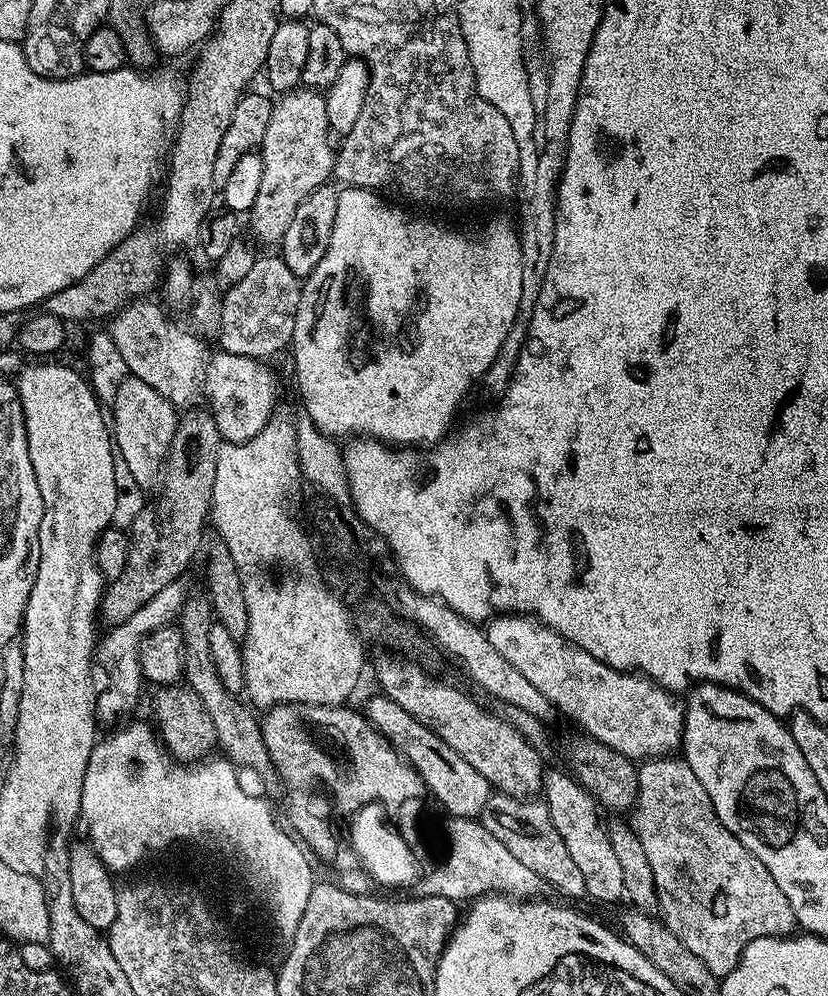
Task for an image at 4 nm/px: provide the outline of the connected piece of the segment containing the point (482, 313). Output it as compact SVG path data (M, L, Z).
M341 187L337 194L338 206L335 211L333 232L330 234L329 244L326 246L325 254L322 255L321 261L314 266L314 270L303 281L300 289L300 301L298 302L298 314L294 318L294 334L290 345L292 360L296 363L296 384L300 387L300 404L306 414L313 419L314 426L323 436L341 438L371 438L381 442L387 442L392 446L431 446L444 439L449 435L453 427L452 419L456 416L456 411L460 408L460 403L464 400L464 395L472 388L472 383L479 381L488 370L493 368L500 356L500 351L506 348L512 335L512 327L518 314L518 306L522 302L522 250L520 249L520 234L515 223L508 220L492 220L485 226L481 232L476 232L473 236L467 236L464 232L455 232L452 228L447 228L444 224L435 224L432 220L423 220L420 216L407 216L400 208L395 208L392 204L387 204L383 200L379 191L371 188L350 188Z

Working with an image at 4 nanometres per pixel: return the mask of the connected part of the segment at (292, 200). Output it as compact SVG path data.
M303 86L283 93L273 103L270 123L258 149L262 158L262 182L250 213L252 232L264 244L279 245L298 206L316 188L329 183L336 152L334 144L328 141L326 106L319 91Z

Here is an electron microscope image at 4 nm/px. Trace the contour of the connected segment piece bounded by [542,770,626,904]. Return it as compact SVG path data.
M549 771L544 778L542 799L550 810L550 822L554 822L554 830L566 842L566 850L570 858L578 866L582 879L586 882L586 897L589 901L597 900L600 904L616 904L625 899L625 877L622 875L617 855L607 838L600 822L598 801L591 792L581 786L580 781L567 771Z

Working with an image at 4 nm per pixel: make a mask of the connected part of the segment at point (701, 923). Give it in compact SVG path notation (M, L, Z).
M661 756L639 765L638 794L631 816L630 824L653 870L659 919L706 962L710 974L729 976L746 946L758 938L783 938L797 931L786 894L778 890L778 882L770 878L766 866L722 826L710 794L684 759Z

